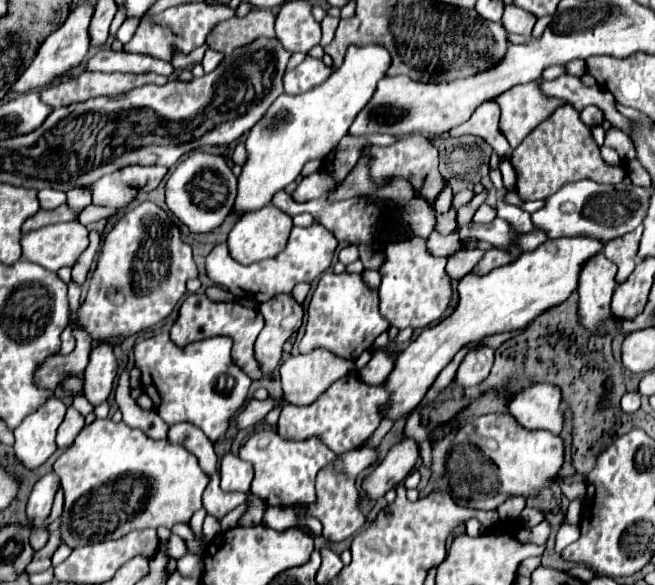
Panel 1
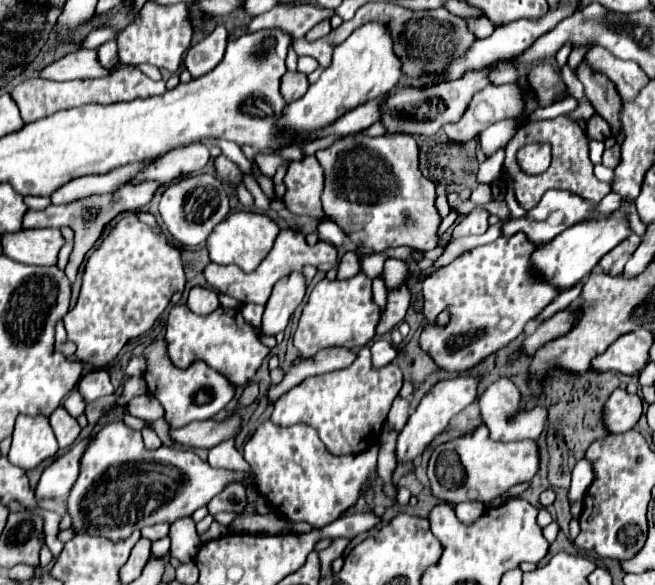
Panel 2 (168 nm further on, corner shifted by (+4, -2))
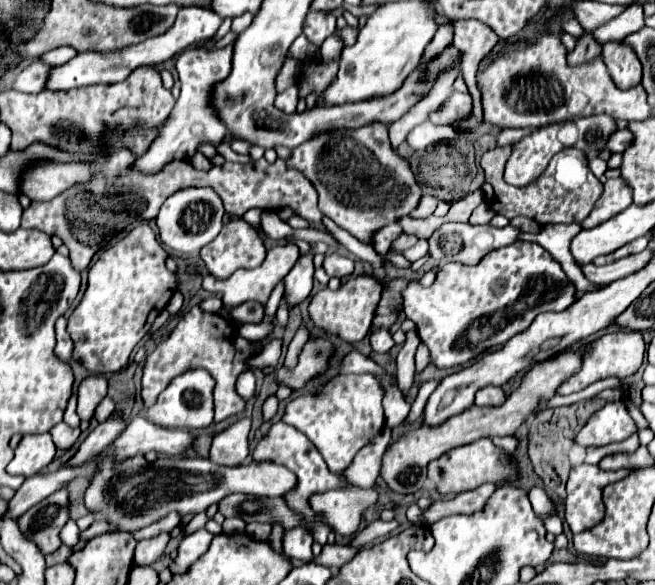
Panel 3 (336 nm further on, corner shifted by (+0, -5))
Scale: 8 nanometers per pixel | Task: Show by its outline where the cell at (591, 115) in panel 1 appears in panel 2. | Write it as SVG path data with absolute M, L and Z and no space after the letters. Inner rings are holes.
M598 113L588 119L588 123L586 123L586 133L588 133L590 139L598 139L598 141L604 141L606 137L612 135L610 125L608 125Z

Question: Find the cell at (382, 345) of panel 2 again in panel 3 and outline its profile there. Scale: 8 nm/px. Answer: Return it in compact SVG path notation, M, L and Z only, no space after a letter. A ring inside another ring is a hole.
M376 328L374 332L370 332L370 344L372 344L374 352L384 354L394 346L394 340L392 340L392 334L386 328Z

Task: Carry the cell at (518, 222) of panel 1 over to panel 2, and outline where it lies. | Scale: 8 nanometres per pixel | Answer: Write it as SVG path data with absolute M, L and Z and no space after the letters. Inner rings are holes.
M524 233L502 235L490 245L462 253L450 265L440 267L424 281L424 313L428 325L420 337L420 347L446 371L464 373L482 363L488 355L516 339L524 325L534 319L554 297L554 285L530 271L534 243ZM450 309L452 319L446 327L434 325L440 311Z

